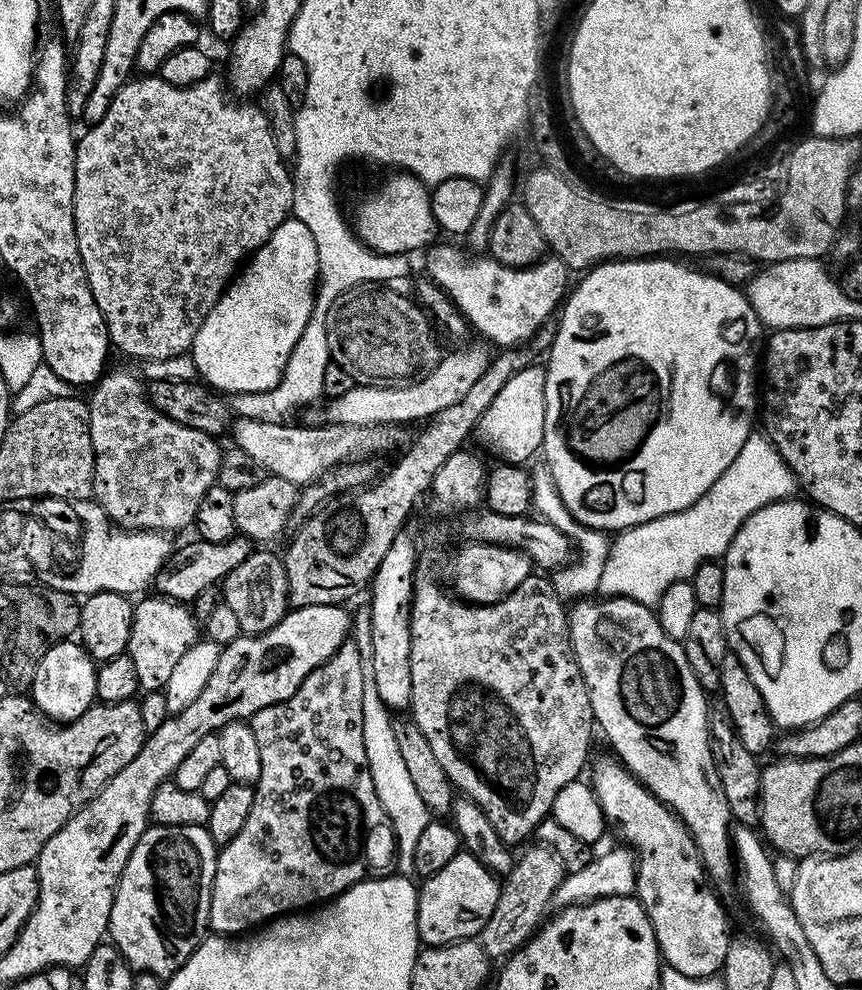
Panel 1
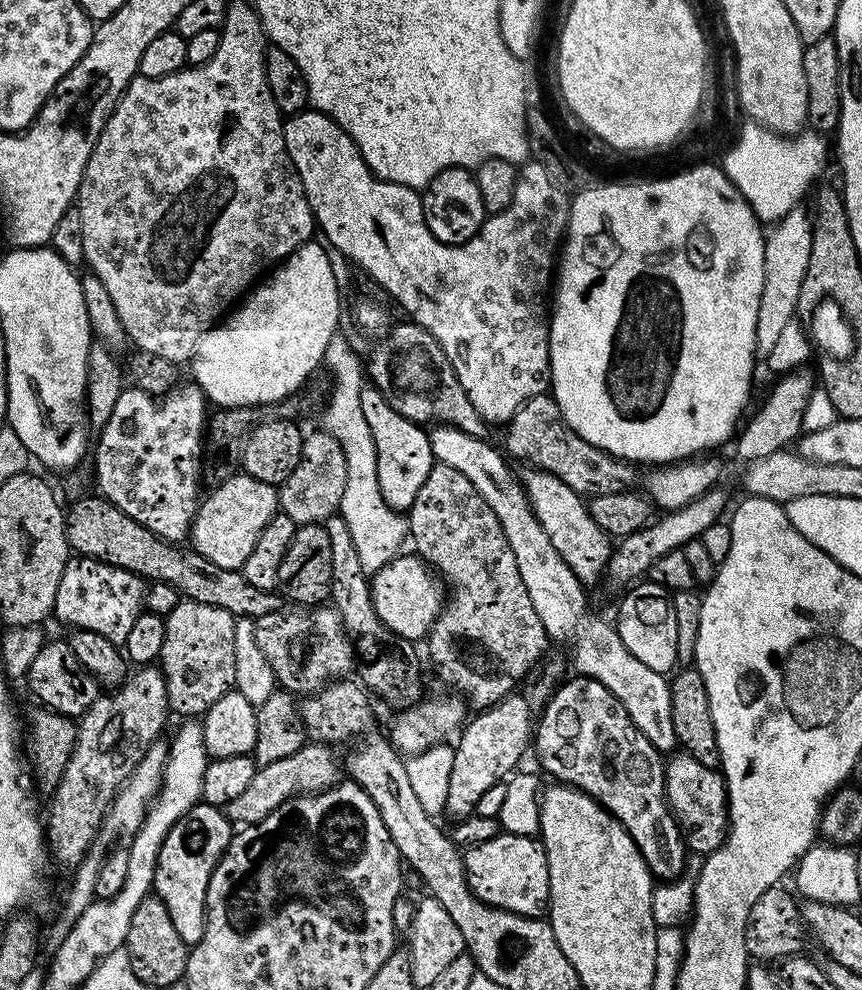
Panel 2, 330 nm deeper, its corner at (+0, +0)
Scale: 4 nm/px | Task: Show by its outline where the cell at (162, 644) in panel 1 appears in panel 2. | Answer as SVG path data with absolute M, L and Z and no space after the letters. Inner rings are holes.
M181 599L174 610L166 617L166 642L162 642L162 654L158 667L166 678L168 706L180 718L200 718L207 712L222 694L233 691L234 682L234 626L237 617L226 610L218 610L218 606L206 606L202 602Z

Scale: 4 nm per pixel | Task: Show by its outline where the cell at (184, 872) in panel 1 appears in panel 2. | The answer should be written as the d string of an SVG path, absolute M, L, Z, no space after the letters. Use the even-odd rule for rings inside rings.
M197 802L170 826L170 832L162 842L152 882L154 895L164 903L166 910L170 910L174 927L182 934L182 942L189 946L202 942L204 937L210 878L233 835L233 823L217 805Z

